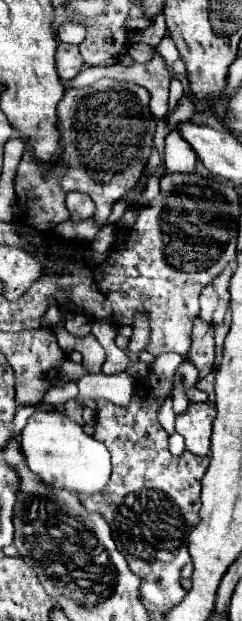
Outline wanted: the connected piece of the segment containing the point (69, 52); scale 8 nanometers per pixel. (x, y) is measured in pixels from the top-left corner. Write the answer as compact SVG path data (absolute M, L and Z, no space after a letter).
M58 43L56 49L56 69L60 79L70 81L78 75L78 71L82 69L82 57L78 53L76 45L68 45L68 43Z

